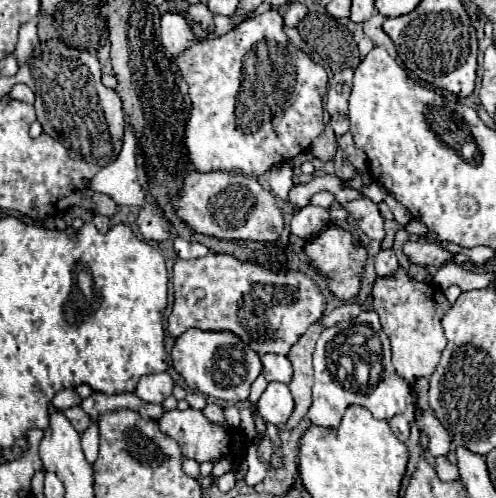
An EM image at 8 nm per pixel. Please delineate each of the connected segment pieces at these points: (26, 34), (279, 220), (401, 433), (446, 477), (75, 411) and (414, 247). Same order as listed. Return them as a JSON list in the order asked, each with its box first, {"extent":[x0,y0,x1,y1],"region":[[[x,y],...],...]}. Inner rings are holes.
[{"extent":[16,21,38,67],"region":[[[30,21],[30,23],[24,23],[20,27],[20,35],[18,35],[18,45],[16,45],[16,61],[18,61],[18,67],[22,67],[28,57],[32,55],[34,47],[38,45],[38,33],[36,33],[36,21]]]},{"extent":[172,171,284,241],"region":[[[194,171],[188,175],[184,189],[172,199],[178,215],[196,231],[218,239],[252,239],[276,241],[284,229],[284,217],[276,199],[254,177],[242,173]]]},{"extent":[388,415,410,441],"region":[[[396,415],[396,417],[392,417],[388,423],[390,423],[394,435],[396,435],[400,441],[408,441],[408,437],[410,437],[410,421],[408,421],[406,415]]]},{"extent":[434,457,460,481],"region":[[[436,457],[434,469],[436,469],[436,473],[438,473],[438,477],[440,477],[442,481],[456,481],[456,479],[460,477],[460,475],[458,475],[458,467],[452,465],[446,457]]]},{"extent":[64,407,90,433],"region":[[[70,407],[70,409],[64,411],[64,415],[68,417],[68,421],[74,425],[74,429],[78,433],[84,433],[88,429],[88,425],[90,425],[90,417],[80,407]]]},{"extent":[404,239,454,267],"region":[[[420,239],[416,243],[408,241],[404,245],[404,253],[408,255],[408,259],[412,263],[418,263],[422,267],[426,267],[426,265],[442,267],[444,263],[452,261],[452,257],[454,257],[454,253],[444,249],[440,243],[430,243],[430,241],[424,241],[424,239]]]}]

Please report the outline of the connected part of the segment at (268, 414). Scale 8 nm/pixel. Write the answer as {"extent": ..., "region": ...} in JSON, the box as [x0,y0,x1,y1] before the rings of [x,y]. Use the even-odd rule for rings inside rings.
{"extent":[258,383,294,427],"region":[[[268,383],[266,391],[258,399],[258,413],[264,417],[264,421],[270,421],[278,427],[288,421],[292,409],[294,401],[288,385],[284,383]]]}

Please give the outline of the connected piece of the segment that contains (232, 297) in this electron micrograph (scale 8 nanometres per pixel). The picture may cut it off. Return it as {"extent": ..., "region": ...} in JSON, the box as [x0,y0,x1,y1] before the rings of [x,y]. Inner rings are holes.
{"extent":[168,255,326,357],"region":[[[204,255],[200,259],[176,259],[172,269],[172,287],[174,287],[174,307],[168,317],[168,331],[172,337],[182,335],[190,327],[198,327],[202,331],[232,331],[236,333],[244,343],[248,343],[260,357],[266,353],[278,353],[286,355],[290,347],[306,333],[306,329],[316,323],[324,309],[326,299],[316,287],[312,279],[308,279],[300,271],[292,273],[272,273],[256,263],[240,263],[232,255]]]}

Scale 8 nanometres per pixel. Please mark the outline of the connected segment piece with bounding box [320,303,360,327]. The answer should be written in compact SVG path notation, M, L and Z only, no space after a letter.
M344 303L344 305L336 307L334 311L326 313L320 319L320 323L324 327L332 327L332 325L336 325L340 321L352 321L352 319L356 319L356 315L360 315L360 305L356 305L356 303Z

